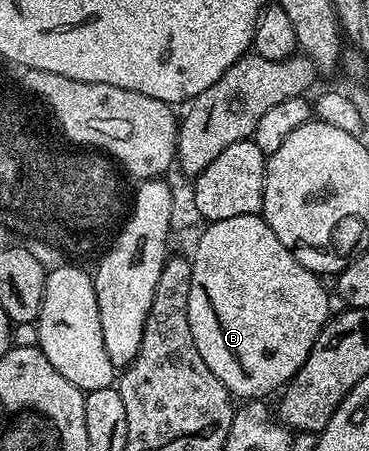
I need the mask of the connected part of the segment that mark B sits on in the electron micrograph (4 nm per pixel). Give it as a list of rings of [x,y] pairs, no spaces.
[[[257,214],[232,216],[232,220],[212,222],[205,228],[207,230],[199,236],[198,247],[195,248],[194,254],[192,253],[190,264],[192,280],[188,292],[188,324],[192,328],[192,340],[196,340],[196,348],[200,352],[200,356],[204,356],[204,364],[208,364],[208,368],[212,368],[212,372],[216,372],[216,376],[228,387],[231,395],[238,397],[239,394],[239,399],[242,400],[265,399],[267,397],[265,394],[270,394],[273,390],[281,391],[304,364],[304,360],[308,360],[308,352],[312,348],[316,336],[320,336],[320,332],[331,317],[330,298],[326,295],[325,288],[322,287],[323,279],[319,275],[313,274],[308,268],[301,266],[290,250],[284,248],[284,244],[280,244],[280,240],[276,240],[276,232],[272,232],[272,228],[268,228],[265,218]]]

